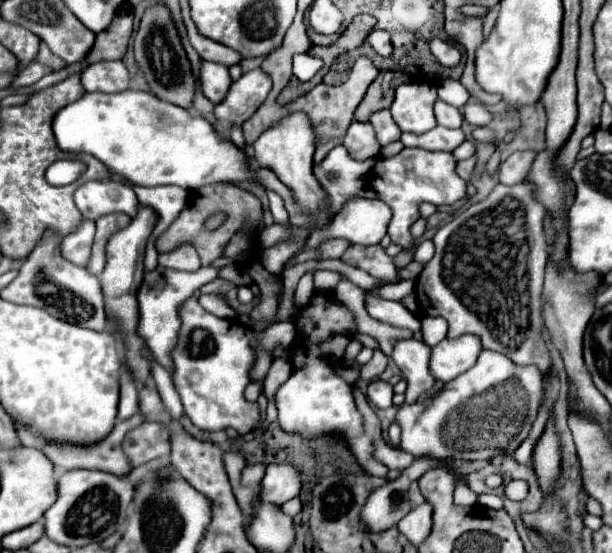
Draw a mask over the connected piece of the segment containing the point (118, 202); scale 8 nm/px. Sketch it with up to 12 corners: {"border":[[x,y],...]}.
{"border":[[86,181],[74,193],[84,219],[124,213],[138,201],[130,187]]}

